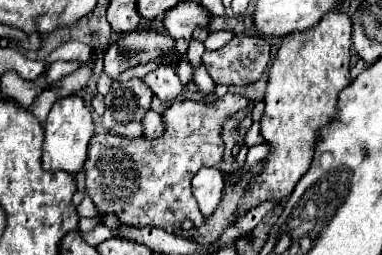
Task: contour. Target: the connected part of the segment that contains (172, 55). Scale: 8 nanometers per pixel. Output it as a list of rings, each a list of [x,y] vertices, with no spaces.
[[[137,28],[131,34],[125,34],[119,42],[111,44],[109,50],[105,52],[105,72],[109,78],[117,78],[123,70],[131,68],[131,66],[139,66],[141,64],[141,56],[151,56],[153,60],[161,60],[163,66],[177,66],[181,60],[181,52],[177,50],[177,42],[169,36],[165,36],[163,32],[155,30],[155,28]]]

